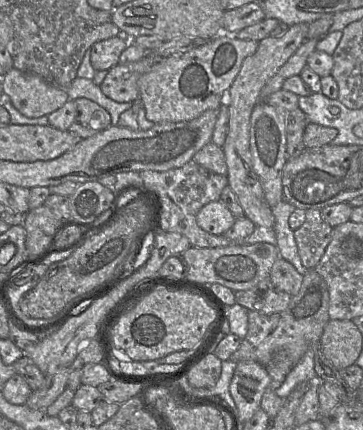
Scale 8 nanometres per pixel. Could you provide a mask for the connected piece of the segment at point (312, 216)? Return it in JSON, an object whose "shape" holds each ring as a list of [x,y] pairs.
{"shape":[[[308,209],[305,213],[305,221],[294,230],[294,237],[303,266],[314,269],[332,239],[333,227],[323,220],[321,210]]]}

